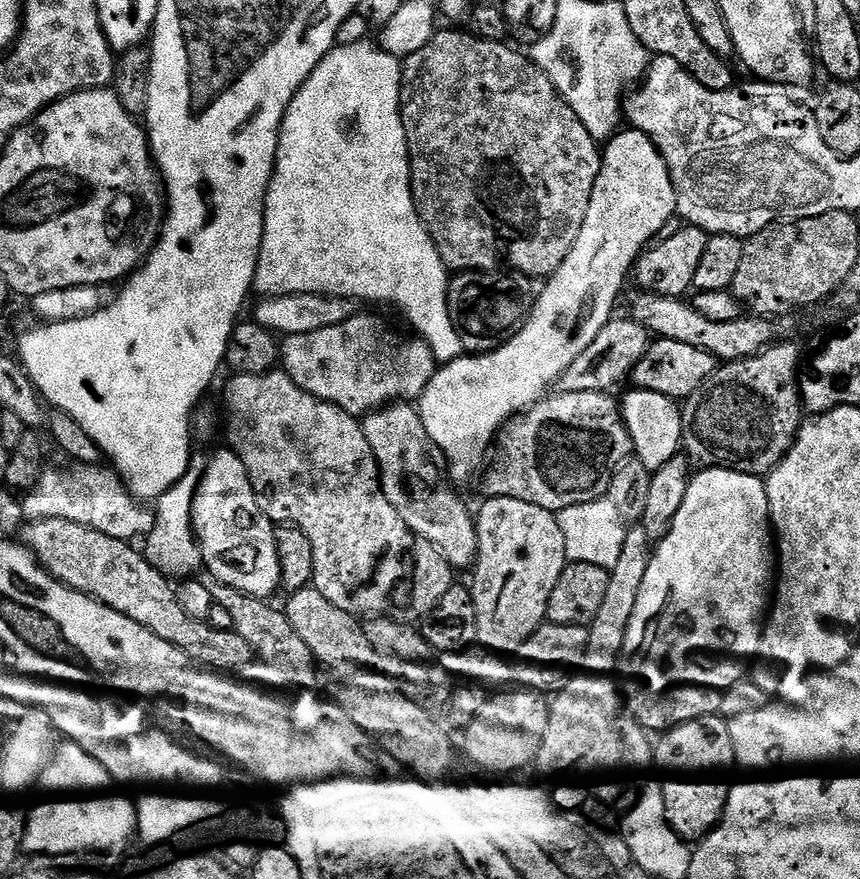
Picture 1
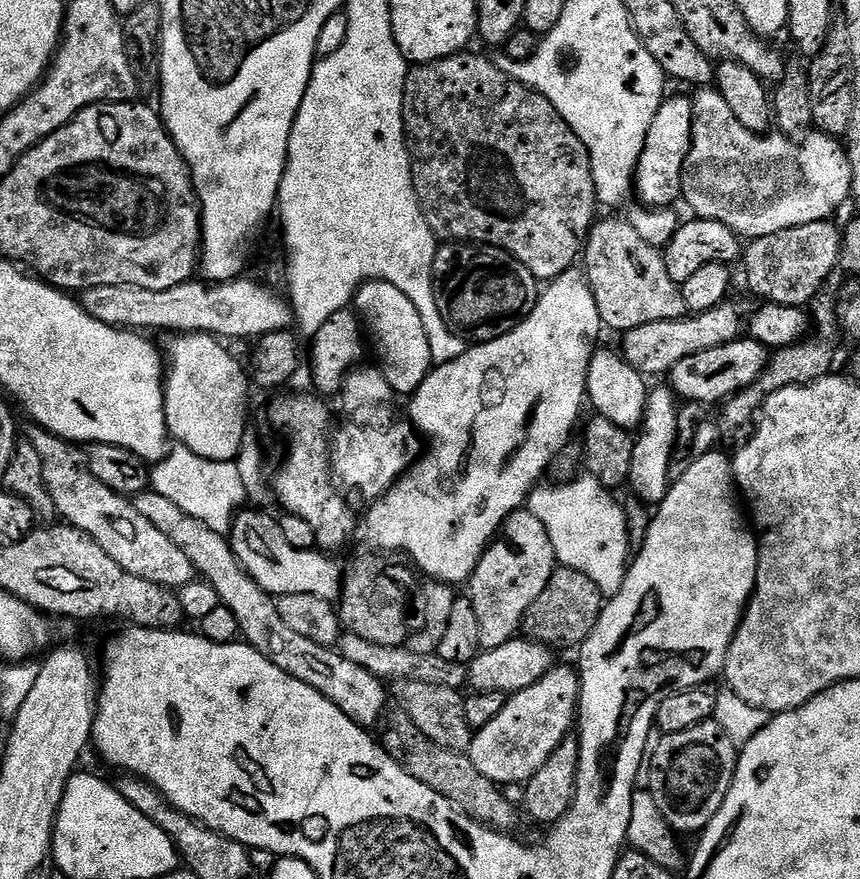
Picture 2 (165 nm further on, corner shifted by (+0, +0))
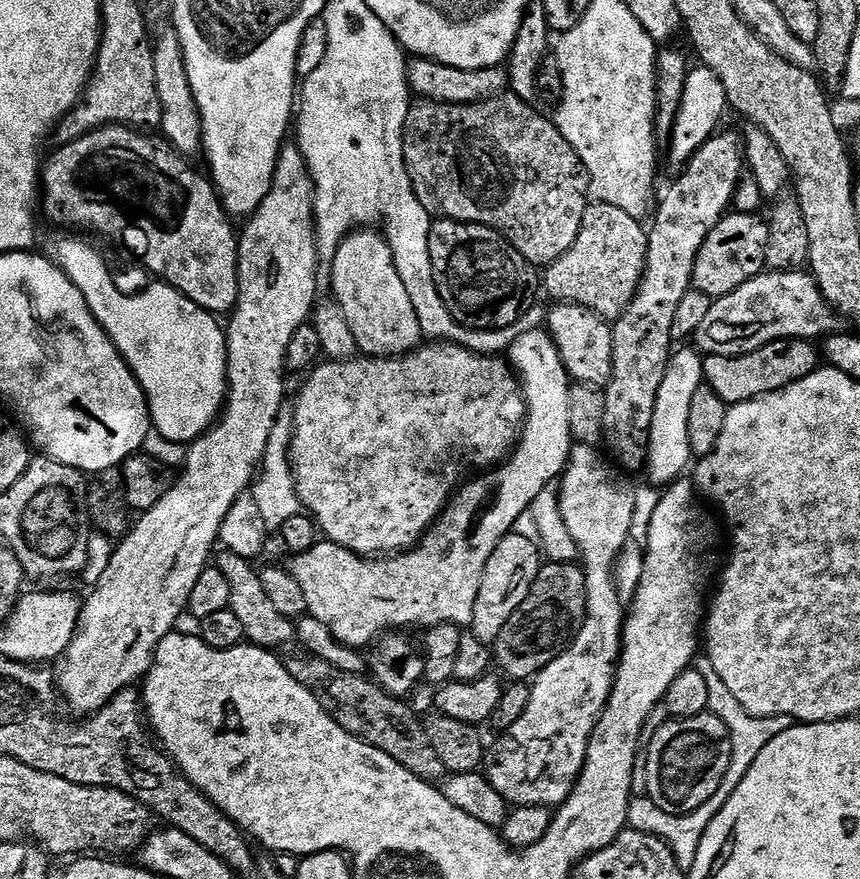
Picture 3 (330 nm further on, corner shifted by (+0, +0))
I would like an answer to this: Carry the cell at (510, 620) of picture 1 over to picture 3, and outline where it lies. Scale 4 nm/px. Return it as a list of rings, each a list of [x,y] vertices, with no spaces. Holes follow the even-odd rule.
[[[514,531],[498,542],[498,550],[494,550],[494,554],[490,554],[490,562],[486,562],[482,586],[478,590],[478,602],[474,602],[470,632],[478,638],[478,642],[495,645],[498,634],[502,634],[502,626],[506,626],[514,610],[526,602],[526,594],[530,594],[530,586],[534,586],[534,578],[538,578],[541,567],[542,549],[539,543],[522,538],[521,534]]]

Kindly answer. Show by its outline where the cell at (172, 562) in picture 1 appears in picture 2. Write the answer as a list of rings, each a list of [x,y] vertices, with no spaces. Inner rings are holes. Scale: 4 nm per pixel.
[[[183,446],[173,447],[151,465],[150,488],[162,494],[162,498],[170,498],[170,502],[182,506],[182,510],[186,510],[190,518],[198,518],[202,526],[210,526],[210,530],[223,536],[231,533],[234,514],[239,513],[248,500],[246,486],[242,486],[242,477],[238,475],[235,462],[214,462]]]

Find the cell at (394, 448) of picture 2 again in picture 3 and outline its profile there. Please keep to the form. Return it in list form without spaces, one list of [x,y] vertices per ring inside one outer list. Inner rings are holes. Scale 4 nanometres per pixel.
[[[428,342],[405,356],[391,358],[328,360],[313,367],[307,373],[306,379],[308,381],[301,386],[300,393],[296,396],[296,404],[294,403],[292,408],[294,418],[292,473],[298,498],[303,511],[315,520],[317,528],[331,543],[369,558],[387,558],[416,547],[420,543],[421,536],[436,523],[436,519],[447,508],[454,493],[469,477],[473,474],[487,473],[511,456],[513,448],[520,443],[520,436],[524,432],[524,421],[528,418],[528,403],[524,400],[524,389],[520,387],[511,363],[499,355],[483,356],[457,344]]]

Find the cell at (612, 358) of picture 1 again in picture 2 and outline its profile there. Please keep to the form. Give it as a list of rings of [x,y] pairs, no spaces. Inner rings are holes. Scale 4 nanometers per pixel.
[[[733,302],[719,304],[714,310],[706,310],[699,314],[689,314],[680,320],[666,322],[650,322],[646,326],[638,326],[634,330],[623,333],[624,361],[634,366],[645,377],[660,376],[671,373],[678,362],[690,358],[690,354],[698,354],[702,350],[714,350],[714,346],[729,344],[741,339],[746,328],[746,312]]]

